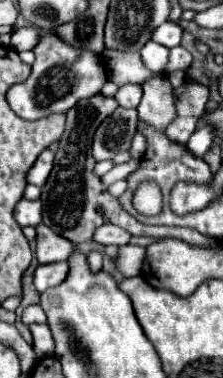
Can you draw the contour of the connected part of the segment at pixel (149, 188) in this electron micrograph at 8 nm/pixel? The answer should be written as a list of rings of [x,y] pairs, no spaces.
[[[143,181],[133,193],[133,207],[143,215],[157,215],[161,213],[161,189],[155,181]]]

